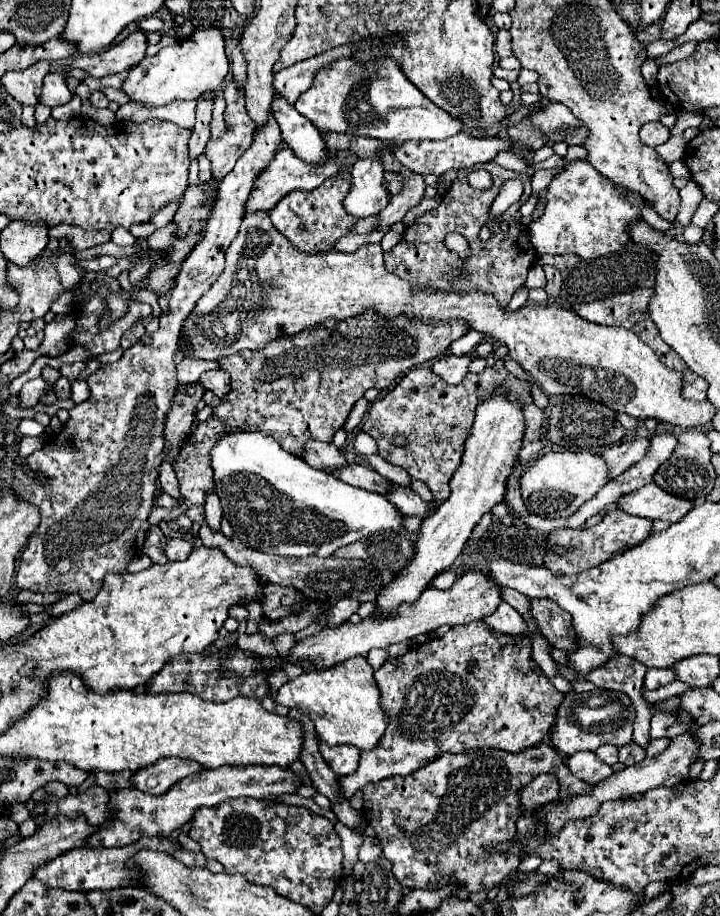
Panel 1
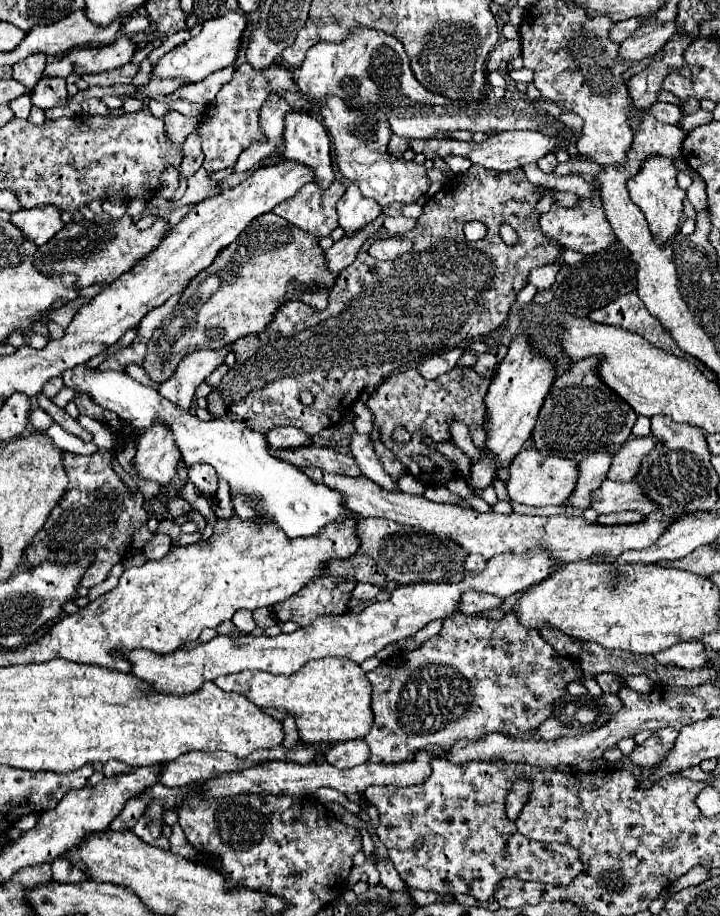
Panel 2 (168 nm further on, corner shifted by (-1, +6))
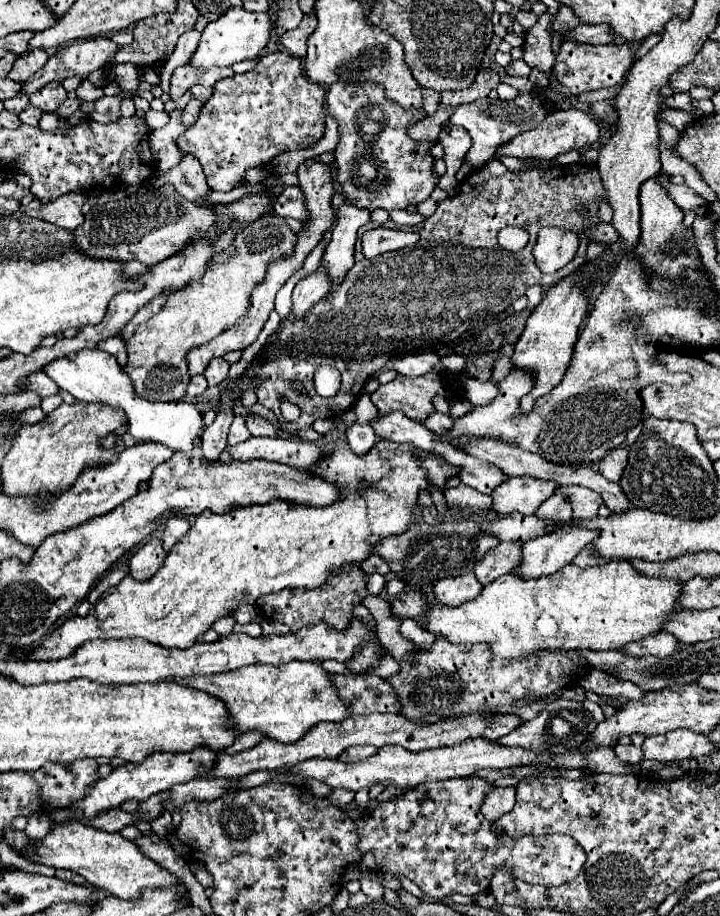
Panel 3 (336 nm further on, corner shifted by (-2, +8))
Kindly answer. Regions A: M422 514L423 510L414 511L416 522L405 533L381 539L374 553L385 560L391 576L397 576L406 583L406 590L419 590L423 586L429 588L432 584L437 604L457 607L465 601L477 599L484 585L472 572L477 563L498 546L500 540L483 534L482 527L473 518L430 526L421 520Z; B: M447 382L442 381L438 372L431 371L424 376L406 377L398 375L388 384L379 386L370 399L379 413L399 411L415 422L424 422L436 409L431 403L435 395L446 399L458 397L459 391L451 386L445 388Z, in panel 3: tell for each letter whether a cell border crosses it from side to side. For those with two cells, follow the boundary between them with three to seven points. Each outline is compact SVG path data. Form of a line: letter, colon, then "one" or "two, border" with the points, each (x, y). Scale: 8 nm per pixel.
A: two, border (471, 573), (468, 571), (460, 575), (440, 577), (432, 584)
B: one

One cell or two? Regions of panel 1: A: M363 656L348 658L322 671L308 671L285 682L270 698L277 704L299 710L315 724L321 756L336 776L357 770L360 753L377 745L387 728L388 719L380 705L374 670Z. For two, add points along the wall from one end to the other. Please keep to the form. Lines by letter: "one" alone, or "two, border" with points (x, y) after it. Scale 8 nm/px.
A: two, border (318, 740), (321, 739), (330, 746), (352, 744), (361, 751)

